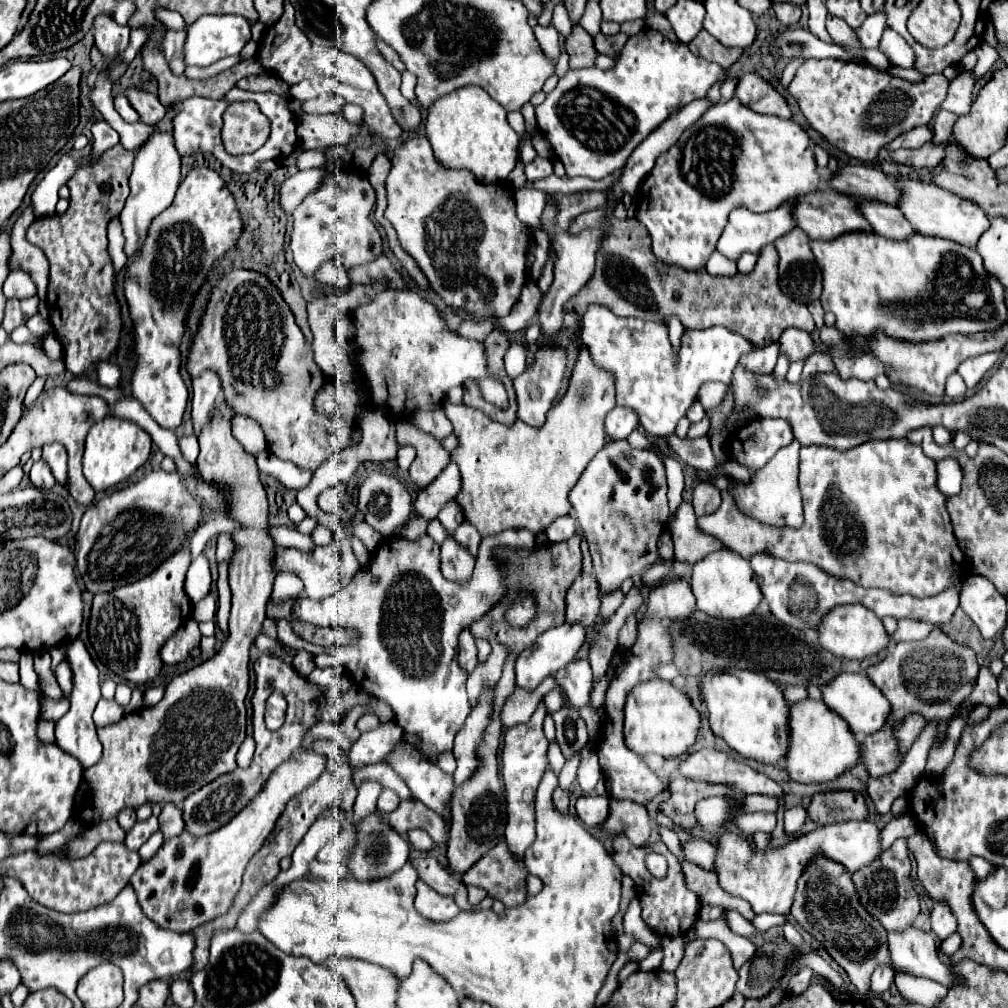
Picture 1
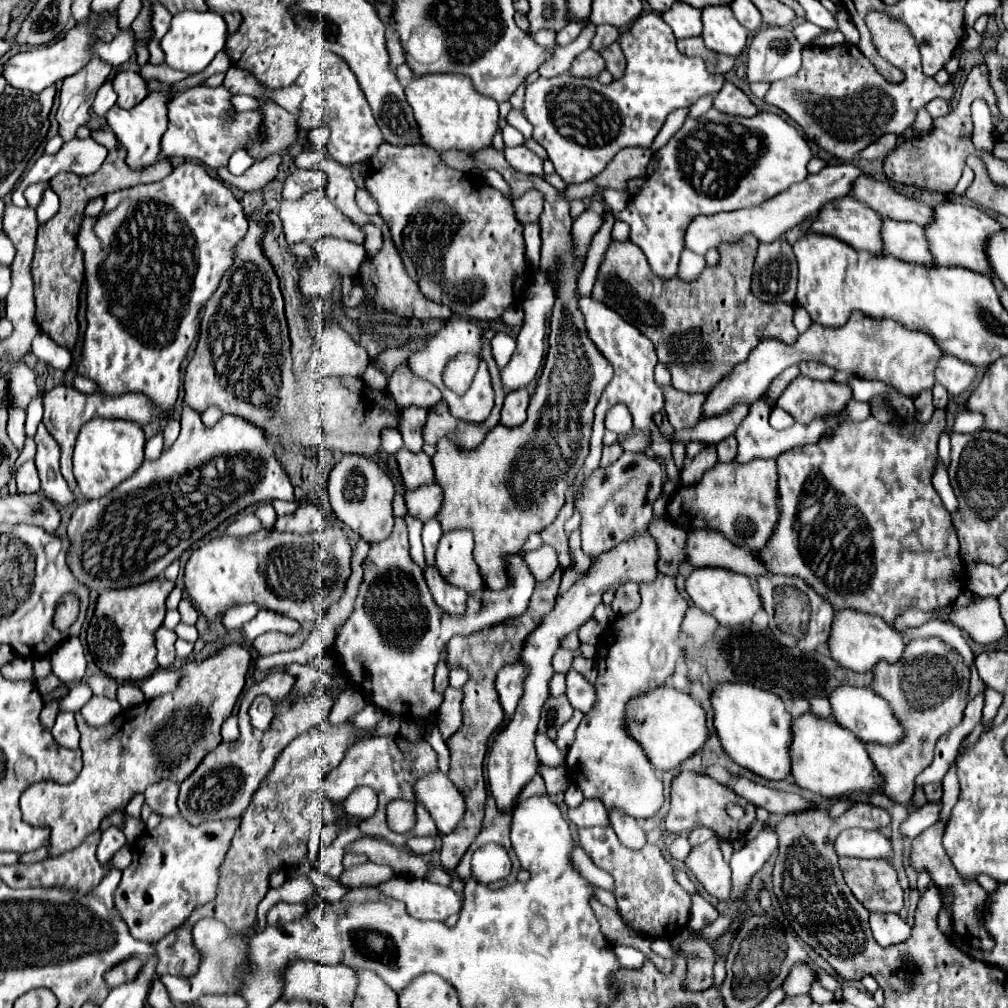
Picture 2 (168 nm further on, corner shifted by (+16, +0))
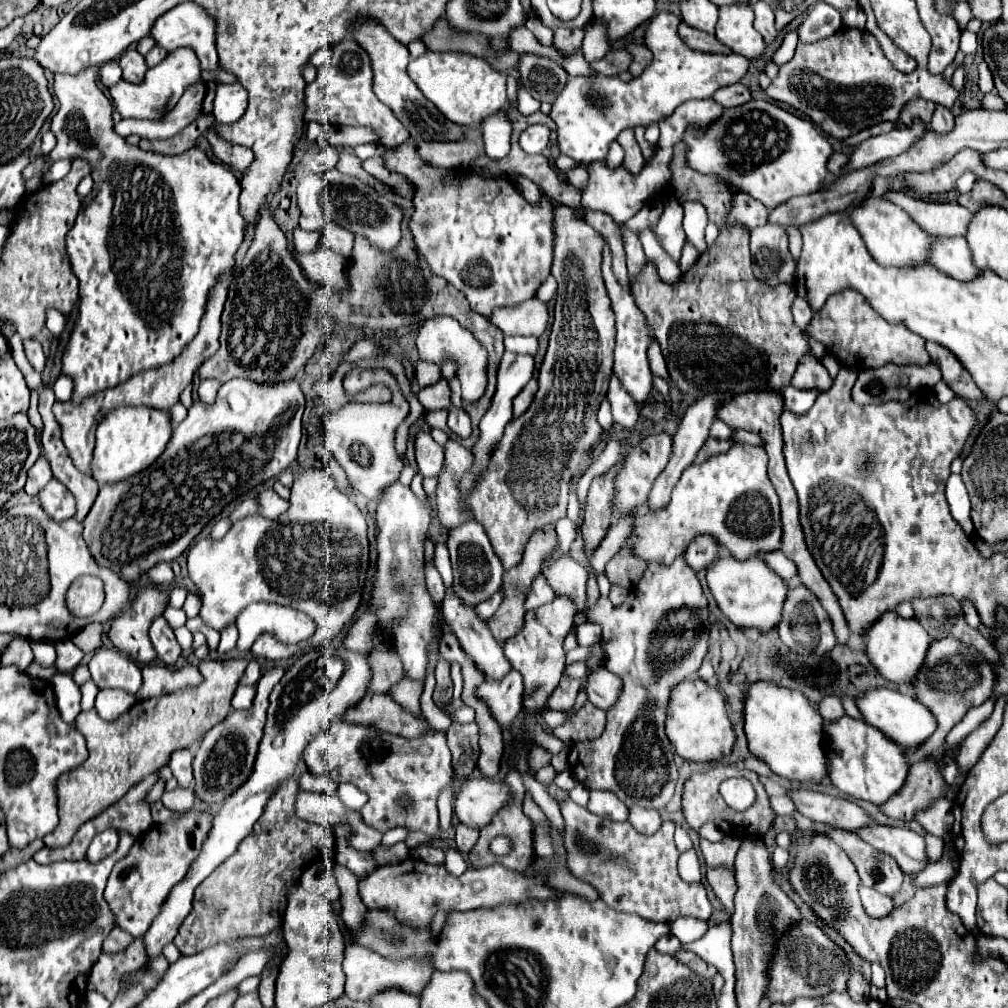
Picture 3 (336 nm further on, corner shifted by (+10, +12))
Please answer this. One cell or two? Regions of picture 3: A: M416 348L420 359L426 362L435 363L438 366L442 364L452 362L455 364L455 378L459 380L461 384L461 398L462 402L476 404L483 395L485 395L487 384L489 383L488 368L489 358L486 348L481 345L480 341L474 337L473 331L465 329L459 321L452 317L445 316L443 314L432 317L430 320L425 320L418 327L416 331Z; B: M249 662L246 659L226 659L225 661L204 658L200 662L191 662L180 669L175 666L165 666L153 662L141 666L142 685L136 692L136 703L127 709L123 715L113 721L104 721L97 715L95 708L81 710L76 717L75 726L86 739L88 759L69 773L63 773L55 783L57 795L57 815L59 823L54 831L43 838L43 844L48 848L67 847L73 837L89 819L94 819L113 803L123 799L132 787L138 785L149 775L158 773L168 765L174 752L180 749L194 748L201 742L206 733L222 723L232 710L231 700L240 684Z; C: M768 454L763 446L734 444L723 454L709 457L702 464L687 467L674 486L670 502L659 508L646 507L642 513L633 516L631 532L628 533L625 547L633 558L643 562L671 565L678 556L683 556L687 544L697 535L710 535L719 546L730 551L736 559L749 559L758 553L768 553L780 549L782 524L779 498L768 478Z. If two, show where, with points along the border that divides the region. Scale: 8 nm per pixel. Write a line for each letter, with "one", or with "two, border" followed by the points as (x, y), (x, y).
A: one
B: two, border (196, 662), (197, 670), (202, 677), (197, 684), (186, 685), (165, 694), (137, 700)
C: one

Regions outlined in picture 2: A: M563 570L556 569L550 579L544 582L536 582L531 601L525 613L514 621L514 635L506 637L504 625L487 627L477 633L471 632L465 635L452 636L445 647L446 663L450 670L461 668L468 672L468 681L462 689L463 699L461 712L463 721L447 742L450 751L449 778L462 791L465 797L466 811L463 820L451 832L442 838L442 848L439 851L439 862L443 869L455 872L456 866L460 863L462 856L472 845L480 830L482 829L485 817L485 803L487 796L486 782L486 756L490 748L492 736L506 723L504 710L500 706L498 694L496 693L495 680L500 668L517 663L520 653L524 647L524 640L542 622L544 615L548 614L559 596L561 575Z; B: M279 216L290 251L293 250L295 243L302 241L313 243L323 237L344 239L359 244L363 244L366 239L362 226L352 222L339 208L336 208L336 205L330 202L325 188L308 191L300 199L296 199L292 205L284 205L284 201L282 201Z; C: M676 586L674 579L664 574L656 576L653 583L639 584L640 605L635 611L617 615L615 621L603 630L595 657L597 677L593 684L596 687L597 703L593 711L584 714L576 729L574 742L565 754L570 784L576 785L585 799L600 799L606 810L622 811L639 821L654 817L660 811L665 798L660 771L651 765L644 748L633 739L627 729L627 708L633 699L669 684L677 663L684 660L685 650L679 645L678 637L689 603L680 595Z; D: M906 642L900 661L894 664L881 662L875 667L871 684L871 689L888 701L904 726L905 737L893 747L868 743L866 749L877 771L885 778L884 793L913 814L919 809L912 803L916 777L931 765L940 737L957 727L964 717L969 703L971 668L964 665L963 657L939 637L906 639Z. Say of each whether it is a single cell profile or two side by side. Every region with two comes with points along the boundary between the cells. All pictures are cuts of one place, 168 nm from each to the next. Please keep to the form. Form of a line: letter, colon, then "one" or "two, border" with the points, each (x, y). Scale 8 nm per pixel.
A: one
B: one
C: one
D: one

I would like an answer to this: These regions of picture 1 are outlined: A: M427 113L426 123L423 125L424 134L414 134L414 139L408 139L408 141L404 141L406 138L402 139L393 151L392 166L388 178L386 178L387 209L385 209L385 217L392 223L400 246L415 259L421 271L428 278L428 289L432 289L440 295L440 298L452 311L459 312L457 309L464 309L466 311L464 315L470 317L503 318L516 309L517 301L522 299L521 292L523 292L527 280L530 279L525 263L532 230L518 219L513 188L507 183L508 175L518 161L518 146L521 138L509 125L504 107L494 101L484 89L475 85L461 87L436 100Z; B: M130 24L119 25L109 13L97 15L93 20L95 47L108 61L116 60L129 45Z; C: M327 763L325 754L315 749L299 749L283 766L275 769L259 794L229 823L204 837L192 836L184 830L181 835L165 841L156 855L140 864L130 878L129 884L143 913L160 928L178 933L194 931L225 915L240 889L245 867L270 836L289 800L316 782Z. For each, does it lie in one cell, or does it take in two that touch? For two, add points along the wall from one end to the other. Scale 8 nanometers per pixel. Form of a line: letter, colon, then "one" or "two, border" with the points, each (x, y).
A: two, border (423, 134), (429, 142), (433, 157), (442, 166), (467, 169), (482, 183), (506, 183)
B: one
C: one

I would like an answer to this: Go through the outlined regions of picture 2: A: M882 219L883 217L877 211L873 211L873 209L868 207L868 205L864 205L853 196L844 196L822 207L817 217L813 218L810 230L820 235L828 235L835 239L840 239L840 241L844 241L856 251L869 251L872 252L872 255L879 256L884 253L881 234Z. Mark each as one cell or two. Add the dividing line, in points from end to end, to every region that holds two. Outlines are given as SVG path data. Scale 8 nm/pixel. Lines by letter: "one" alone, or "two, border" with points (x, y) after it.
A: one

